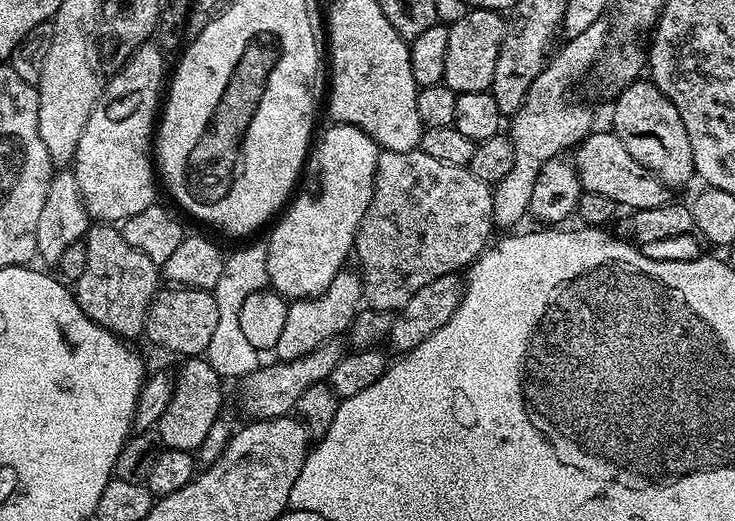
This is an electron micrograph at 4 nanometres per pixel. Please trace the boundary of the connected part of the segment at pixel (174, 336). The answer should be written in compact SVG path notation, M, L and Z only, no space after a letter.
M168 286L152 297L144 319L144 336L179 358L200 358L210 346L218 322L218 303L209 289Z

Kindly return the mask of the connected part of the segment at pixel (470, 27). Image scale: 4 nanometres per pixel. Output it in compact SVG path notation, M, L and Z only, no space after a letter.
M472 8L464 18L451 21L446 42L443 83L453 92L487 92L491 89L494 68L504 45L506 20L491 8Z

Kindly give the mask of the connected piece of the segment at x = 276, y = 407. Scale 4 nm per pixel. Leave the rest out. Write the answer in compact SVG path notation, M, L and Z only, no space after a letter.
M329 342L318 346L318 350L302 358L259 366L243 377L241 384L244 385L240 388L241 406L249 412L252 420L273 420L279 416L289 415L295 409L298 398L302 398L302 394L306 394L310 386L327 381L345 352L346 348L343 348L340 342Z

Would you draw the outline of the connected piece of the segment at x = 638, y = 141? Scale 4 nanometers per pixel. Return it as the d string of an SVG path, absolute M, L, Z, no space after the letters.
M641 78L635 84L628 85L615 100L616 109L612 112L610 128L622 146L630 150L632 157L667 184L669 189L684 188L694 180L696 170L690 138L670 98L662 94L653 83Z

